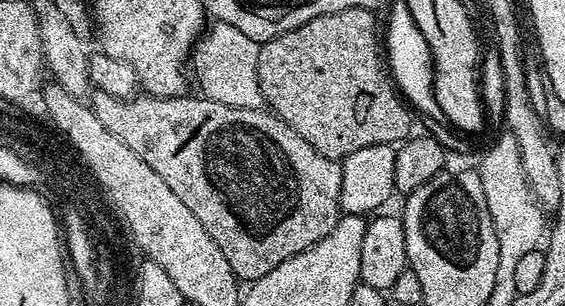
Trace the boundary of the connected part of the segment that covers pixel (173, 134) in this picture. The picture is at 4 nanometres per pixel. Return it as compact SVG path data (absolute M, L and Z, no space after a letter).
M96 92L91 95L90 105L102 125L114 132L126 148L138 152L166 180L174 196L194 212L202 228L210 232L210 240L222 248L222 256L226 256L237 279L251 284L278 268L282 260L290 260L290 256L298 256L298 252L306 252L318 244L322 236L330 236L342 217L340 193L344 168L337 159L322 156L294 128L267 109L238 108L212 98L192 97L119 98Z

